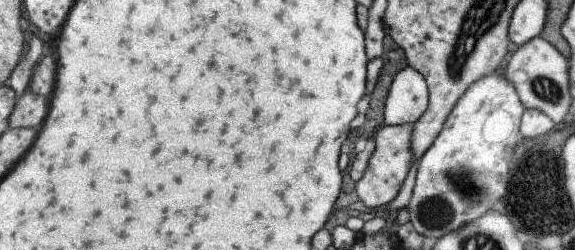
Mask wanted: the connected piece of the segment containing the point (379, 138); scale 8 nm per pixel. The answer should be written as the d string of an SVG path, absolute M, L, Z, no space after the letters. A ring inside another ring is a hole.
M403 124L400 126L383 126L376 135L376 150L372 155L369 167L361 181L355 183L359 199L371 207L377 209L381 205L389 205L401 191L411 164L414 162L412 152L412 135L414 125Z

